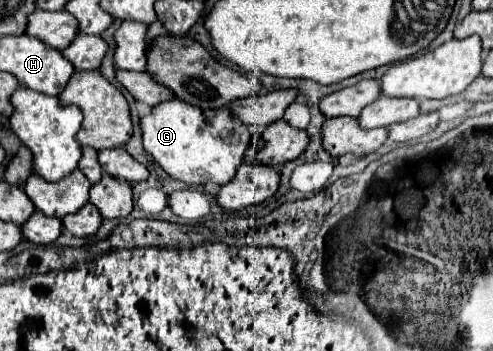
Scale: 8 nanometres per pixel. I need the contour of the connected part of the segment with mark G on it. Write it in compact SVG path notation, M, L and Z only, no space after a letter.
M170 99L152 107L152 111L140 119L140 125L144 151L172 179L188 185L204 185L206 181L216 185L228 183L252 141L252 131L234 121L228 107L202 111L178 99Z

